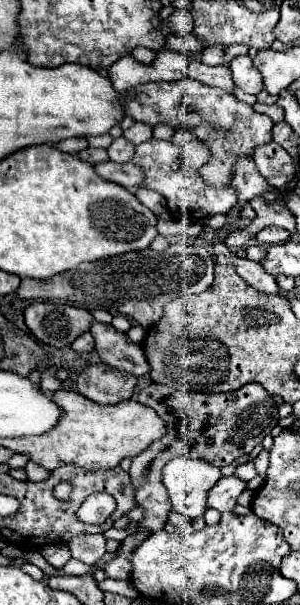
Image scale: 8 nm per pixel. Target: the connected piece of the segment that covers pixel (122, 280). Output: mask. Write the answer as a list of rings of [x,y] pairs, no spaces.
[[[152,248],[102,258],[96,262],[82,262],[78,268],[58,276],[36,280],[24,278],[18,296],[34,300],[68,300],[84,308],[106,308],[120,312],[146,330],[163,316],[164,304],[178,296],[204,292],[214,280],[214,260],[202,256],[168,256]]]

